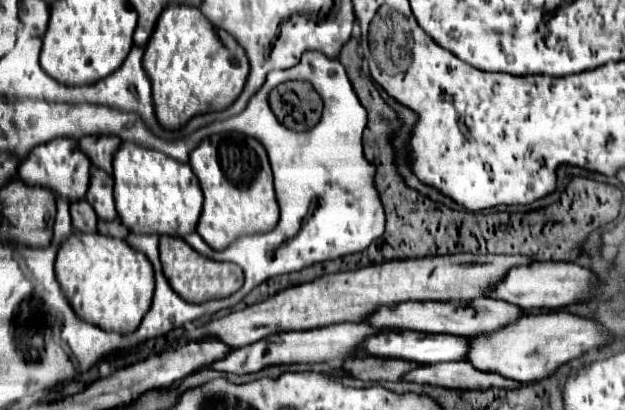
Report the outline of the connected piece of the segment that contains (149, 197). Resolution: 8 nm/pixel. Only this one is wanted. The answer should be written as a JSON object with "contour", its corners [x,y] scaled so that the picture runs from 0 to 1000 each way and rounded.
{"contour":[[[195,349],[182,383],[182,485],[189,529],[208,568],[246,568],[288,583],[314,563],[326,495],[323,461],[304,402],[214,349]]]}

